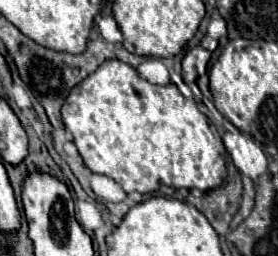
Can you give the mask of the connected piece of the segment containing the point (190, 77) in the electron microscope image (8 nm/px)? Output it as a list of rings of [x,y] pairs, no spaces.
[[[201,46],[187,50],[187,54],[183,56],[183,80],[187,84],[193,84],[199,76],[203,76],[207,72],[209,58],[211,58],[211,52],[207,52]]]

